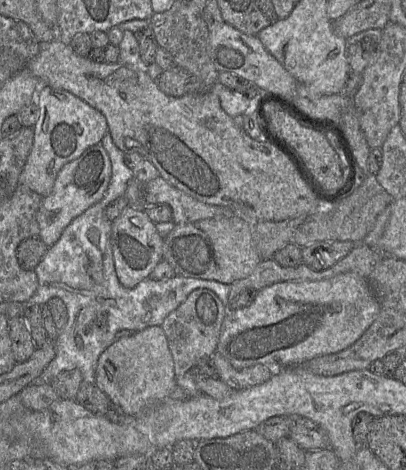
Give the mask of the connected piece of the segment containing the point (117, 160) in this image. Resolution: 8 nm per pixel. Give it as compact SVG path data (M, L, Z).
M109 132L103 136L100 144L108 152L111 161L112 173L108 188L103 198L74 218L64 229L58 241L48 248L45 256L34 269L38 278L38 288L28 301L22 303L24 311L31 305L45 305L49 299L57 297L64 302L68 312L68 321L54 340L56 355L37 382L50 382L62 371L78 370L82 375L82 382L94 383L98 359L102 352L116 340L117 332L120 330L141 331L150 326L161 326L167 315L183 303L195 289L209 289L220 298L226 307L229 304L230 285L214 280L183 276L155 280L148 277L134 288L126 288L120 283L115 271L111 248L112 222L106 218L105 209L113 200L125 195L128 182L134 178L134 171L124 163L125 153L115 145Z

